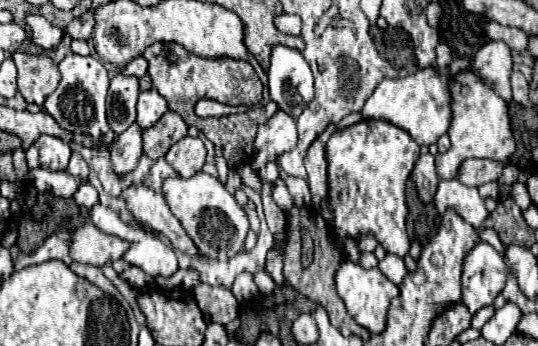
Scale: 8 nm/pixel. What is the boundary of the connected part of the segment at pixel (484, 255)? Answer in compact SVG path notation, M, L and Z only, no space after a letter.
M477 243L463 259L463 305L469 313L491 305L503 291L509 267L503 257L489 245Z

